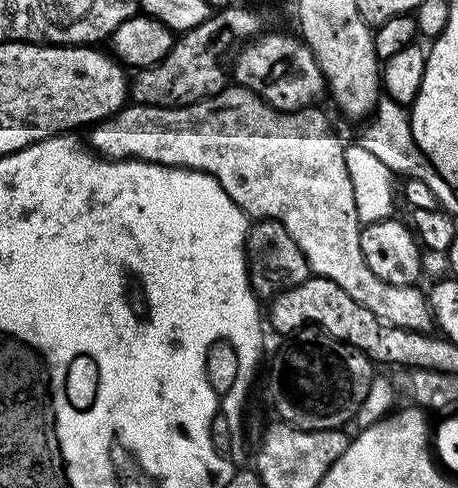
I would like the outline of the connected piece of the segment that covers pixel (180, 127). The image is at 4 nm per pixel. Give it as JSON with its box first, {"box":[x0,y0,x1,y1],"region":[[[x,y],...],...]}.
{"box":[88,85,435,332],"region":[[[230,85],[210,99],[200,99],[186,107],[126,105],[88,132],[88,146],[107,159],[142,159],[148,163],[207,172],[219,181],[219,185],[223,185],[223,189],[227,189],[227,197],[231,197],[231,201],[235,201],[246,215],[254,220],[278,219],[283,229],[295,237],[295,245],[303,249],[303,257],[307,257],[313,275],[335,281],[339,289],[351,293],[363,309],[371,309],[371,313],[375,313],[383,323],[411,331],[432,332],[435,327],[433,311],[429,307],[428,294],[420,291],[420,286],[387,285],[387,281],[379,281],[379,277],[367,269],[367,261],[363,261],[359,245],[362,223],[356,213],[351,176],[344,160],[346,144],[341,143],[340,137],[329,128],[328,117],[317,110],[321,109],[316,106],[305,107],[301,111],[278,109],[264,103],[254,91]]]}

